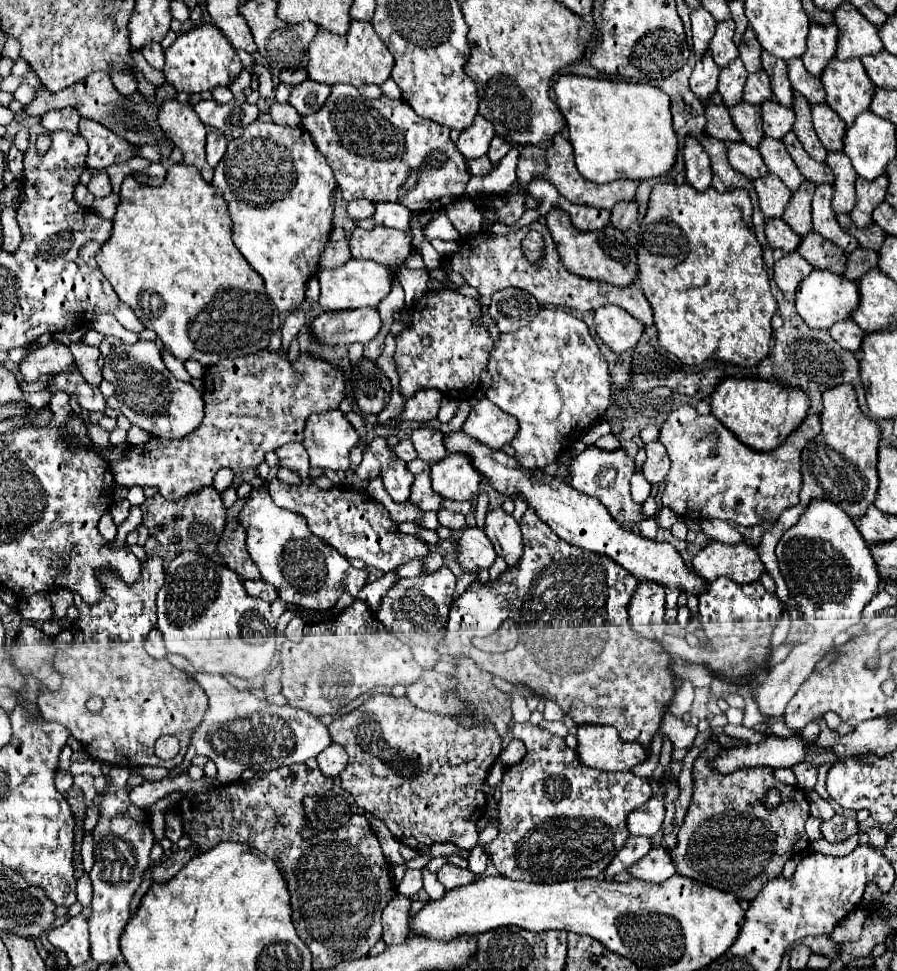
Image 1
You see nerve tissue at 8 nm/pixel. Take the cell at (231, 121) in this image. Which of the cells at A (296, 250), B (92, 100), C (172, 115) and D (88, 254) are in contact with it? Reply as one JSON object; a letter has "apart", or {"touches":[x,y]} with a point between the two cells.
{"A":{"touches":[243,129]},"B":"apart","C":{"touches":[198,116]},"D":"apart"}

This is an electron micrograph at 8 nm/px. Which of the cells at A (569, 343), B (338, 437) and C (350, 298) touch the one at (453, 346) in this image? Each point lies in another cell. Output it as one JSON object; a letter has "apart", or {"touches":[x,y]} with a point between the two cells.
{"A":{"touches":[488,356]},"B":"apart","C":"apart"}

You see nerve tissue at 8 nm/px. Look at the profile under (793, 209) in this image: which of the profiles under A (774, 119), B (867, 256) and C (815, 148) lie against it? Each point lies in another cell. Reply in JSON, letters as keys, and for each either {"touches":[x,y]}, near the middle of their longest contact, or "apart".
{"A":"apart","B":"apart","C":"apart"}

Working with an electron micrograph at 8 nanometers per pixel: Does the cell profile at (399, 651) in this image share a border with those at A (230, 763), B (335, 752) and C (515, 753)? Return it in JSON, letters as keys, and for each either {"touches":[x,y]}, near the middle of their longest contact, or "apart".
{"A":{"touches":[303,710]},"B":"apart","C":"apart"}

